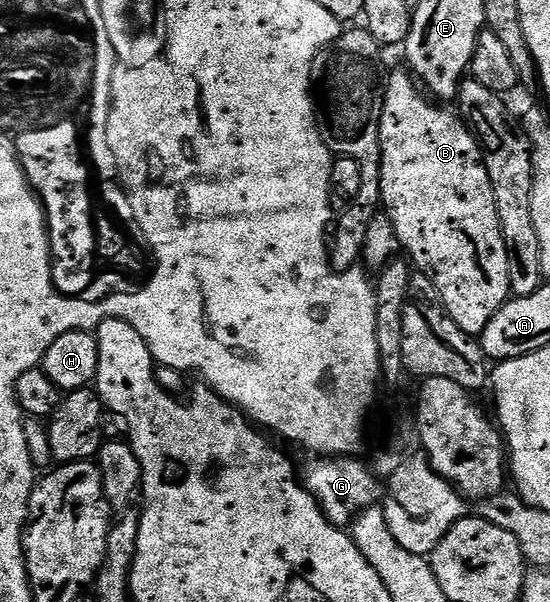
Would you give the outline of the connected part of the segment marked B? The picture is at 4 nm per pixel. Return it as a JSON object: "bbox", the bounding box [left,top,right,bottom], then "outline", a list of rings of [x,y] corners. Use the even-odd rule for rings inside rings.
{"bbox":[380,70,510,337],"outline":[[[407,70],[387,76],[380,118],[380,201],[383,214],[390,217],[394,233],[398,233],[403,254],[419,274],[421,271],[432,282],[440,306],[458,329],[479,337],[490,317],[510,298],[506,245],[498,225],[498,209],[494,205],[494,189],[490,189],[490,173],[486,173],[484,152],[463,118],[444,107],[447,106],[433,102]]]}

